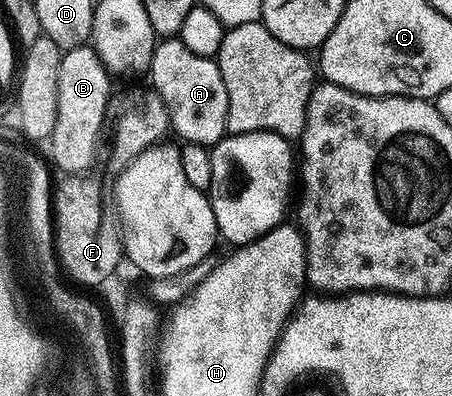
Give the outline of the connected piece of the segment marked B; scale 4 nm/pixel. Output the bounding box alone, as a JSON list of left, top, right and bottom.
[47,44,111,175]

